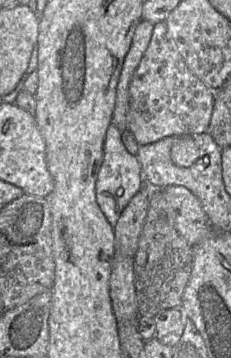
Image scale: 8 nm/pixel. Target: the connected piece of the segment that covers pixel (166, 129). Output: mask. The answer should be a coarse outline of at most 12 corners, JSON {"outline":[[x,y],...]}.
{"outline":[[154,24],[131,78],[139,145],[208,131],[215,92]]}

